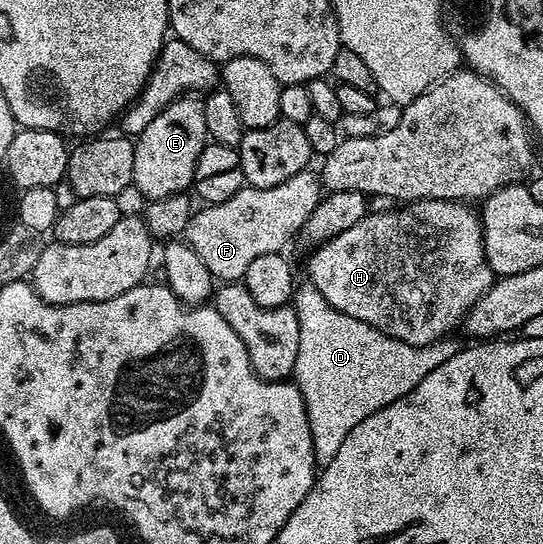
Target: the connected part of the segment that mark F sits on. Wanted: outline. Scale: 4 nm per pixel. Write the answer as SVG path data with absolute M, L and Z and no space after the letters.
M311 170L293 174L285 182L268 188L244 186L223 204L208 204L192 215L183 238L200 254L211 275L221 282L237 282L260 254L280 252L303 228L321 199L321 180Z

